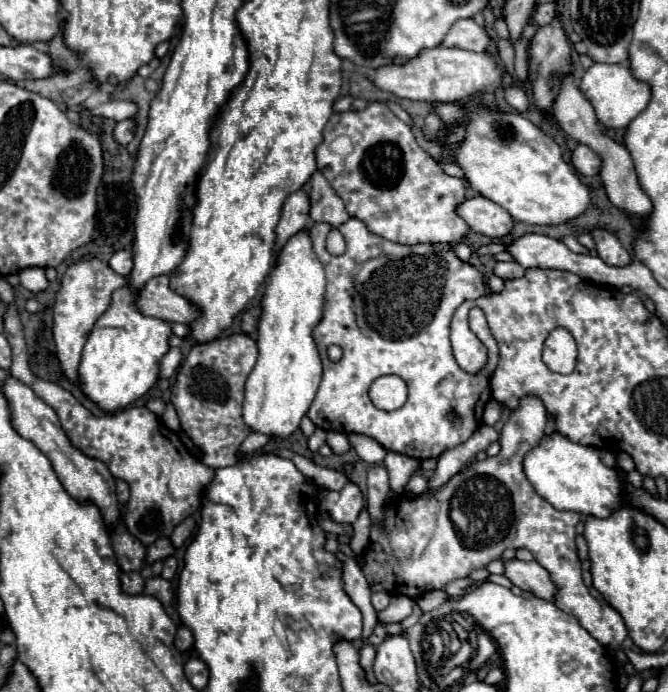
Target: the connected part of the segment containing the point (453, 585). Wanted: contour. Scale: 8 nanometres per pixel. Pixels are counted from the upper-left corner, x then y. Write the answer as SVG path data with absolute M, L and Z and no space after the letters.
M454 579L454 581L450 581L450 583L446 585L446 589L442 589L442 591L448 593L448 595L452 595L452 597L456 597L456 595L464 595L470 585L472 585L470 579Z

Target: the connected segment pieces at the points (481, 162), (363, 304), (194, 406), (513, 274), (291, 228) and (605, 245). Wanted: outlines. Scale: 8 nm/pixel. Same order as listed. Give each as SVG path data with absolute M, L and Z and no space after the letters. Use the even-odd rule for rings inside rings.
M478 101L470 105L438 103L434 113L440 115L442 123L470 121L466 139L458 147L452 147L458 155L456 163L466 173L466 181L472 189L504 207L514 221L528 225L562 225L588 209L590 189L580 181L576 169L564 161L560 145L522 115L486 109Z
M350 217L346 223L342 223L338 227L338 231L346 239L346 253L336 257L336 255L330 255L324 245L330 229L332 227L326 223L316 223L310 229L314 253L322 259L324 269L326 269L327 284L326 295L324 295L324 317L322 317L320 325L314 327L314 341L318 345L320 357L322 357L324 375L322 375L316 399L312 401L312 405L308 409L308 417L314 421L316 427L326 429L326 431L362 433L362 435L376 439L388 451L402 453L402 455L408 455L408 457L414 457L420 461L430 459L430 457L436 459L444 451L470 439L470 435L482 425L482 413L484 413L486 403L490 401L490 377L498 365L498 345L496 345L490 329L474 329L474 333L480 337L480 341L486 345L488 351L487 364L478 375L468 375L466 371L462 371L458 367L458 363L452 355L452 347L450 347L450 319L454 315L454 309L466 299L478 299L488 293L484 277L474 265L460 261L454 255L452 245L448 245L448 243L406 247L406 245L386 241L378 235L372 235L368 231L368 227L354 217ZM360 263L362 263L362 267L354 275L354 283L352 283L352 271ZM354 289L356 289L356 293L354 293L354 311L352 311L350 293ZM330 343L338 343L344 351L344 357L338 363L332 363L326 357L326 347ZM382 375L398 375L408 385L408 401L398 411L380 411L372 405L372 401L368 397L370 383ZM450 409L458 413L456 421L444 417L446 411L450 411Z
M238 333L194 345L178 369L170 391L170 403L178 413L182 429L202 451L202 463L208 467L218 469L238 461L236 451L250 433L242 421L244 383L256 363L256 357L256 341L246 333Z
M500 261L500 263L494 267L494 273L496 273L500 279L504 279L504 281L508 281L508 279L518 279L518 277L524 275L524 271L526 271L526 269L524 269L520 263L516 263L516 261L512 261L512 263Z
M294 191L286 201L282 209L280 223L276 227L276 247L282 247L294 233L306 227L308 223L308 213L310 213L310 201L306 191Z
M594 229L592 237L596 241L596 253L604 263L608 263L608 265L628 265L632 261L628 251L620 245L620 241L612 233L608 233L604 229Z

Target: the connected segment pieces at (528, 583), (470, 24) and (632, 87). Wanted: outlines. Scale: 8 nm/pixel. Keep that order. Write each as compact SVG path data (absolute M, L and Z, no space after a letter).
M502 559L502 563L504 563L504 575L516 587L520 587L522 591L534 593L540 599L552 601L556 587L550 581L550 575L542 565L538 565L536 561L526 563L526 561L520 561L520 559L512 559L512 561Z
M460 19L452 25L442 45L466 49L466 51L486 51L490 45L490 37L486 29L480 27L474 19Z
M594 63L580 81L580 91L592 101L598 121L610 129L624 129L630 121L642 113L650 101L650 87L638 81L626 63Z

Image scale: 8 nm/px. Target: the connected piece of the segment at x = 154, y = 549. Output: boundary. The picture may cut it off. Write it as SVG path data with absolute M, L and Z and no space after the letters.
M162 537L154 545L148 545L146 547L146 565L152 565L156 561L164 561L172 553L174 553L174 547L172 547L170 539L168 537Z

